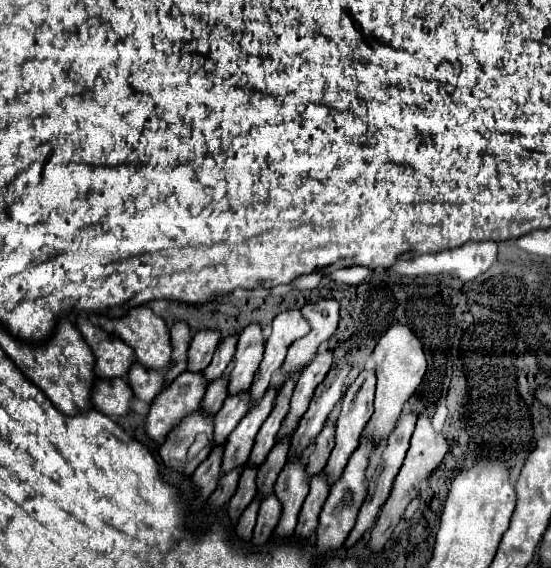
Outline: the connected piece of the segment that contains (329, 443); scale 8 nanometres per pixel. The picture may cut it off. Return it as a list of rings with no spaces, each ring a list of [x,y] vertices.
[[[327,425],[315,439],[315,445],[307,457],[307,465],[305,465],[305,471],[307,471],[307,477],[311,479],[313,475],[319,475],[327,463],[327,457],[333,449],[333,437],[335,437],[335,425]]]

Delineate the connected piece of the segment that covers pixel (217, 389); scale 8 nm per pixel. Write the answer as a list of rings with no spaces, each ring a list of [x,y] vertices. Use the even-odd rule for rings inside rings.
[[[221,377],[221,379],[215,379],[207,385],[207,395],[203,397],[203,411],[211,411],[211,415],[215,415],[221,407],[223,407],[223,401],[227,397],[227,379]]]

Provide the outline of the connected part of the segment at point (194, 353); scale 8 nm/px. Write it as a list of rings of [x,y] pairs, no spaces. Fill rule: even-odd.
[[[199,331],[195,333],[191,345],[189,345],[189,365],[187,371],[203,371],[215,353],[215,347],[219,345],[219,333],[217,331]]]

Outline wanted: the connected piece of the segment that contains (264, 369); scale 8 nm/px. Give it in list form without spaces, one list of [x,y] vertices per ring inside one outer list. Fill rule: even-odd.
[[[297,309],[279,313],[273,319],[273,331],[271,331],[271,337],[269,337],[269,341],[265,345],[263,361],[261,361],[259,371],[257,371],[257,375],[255,375],[255,379],[253,379],[251,387],[249,387],[251,405],[255,405],[263,397],[263,393],[269,389],[271,377],[283,365],[289,345],[295,339],[299,339],[299,337],[303,337],[307,333],[309,333],[309,323],[303,319],[301,311],[297,311]]]

